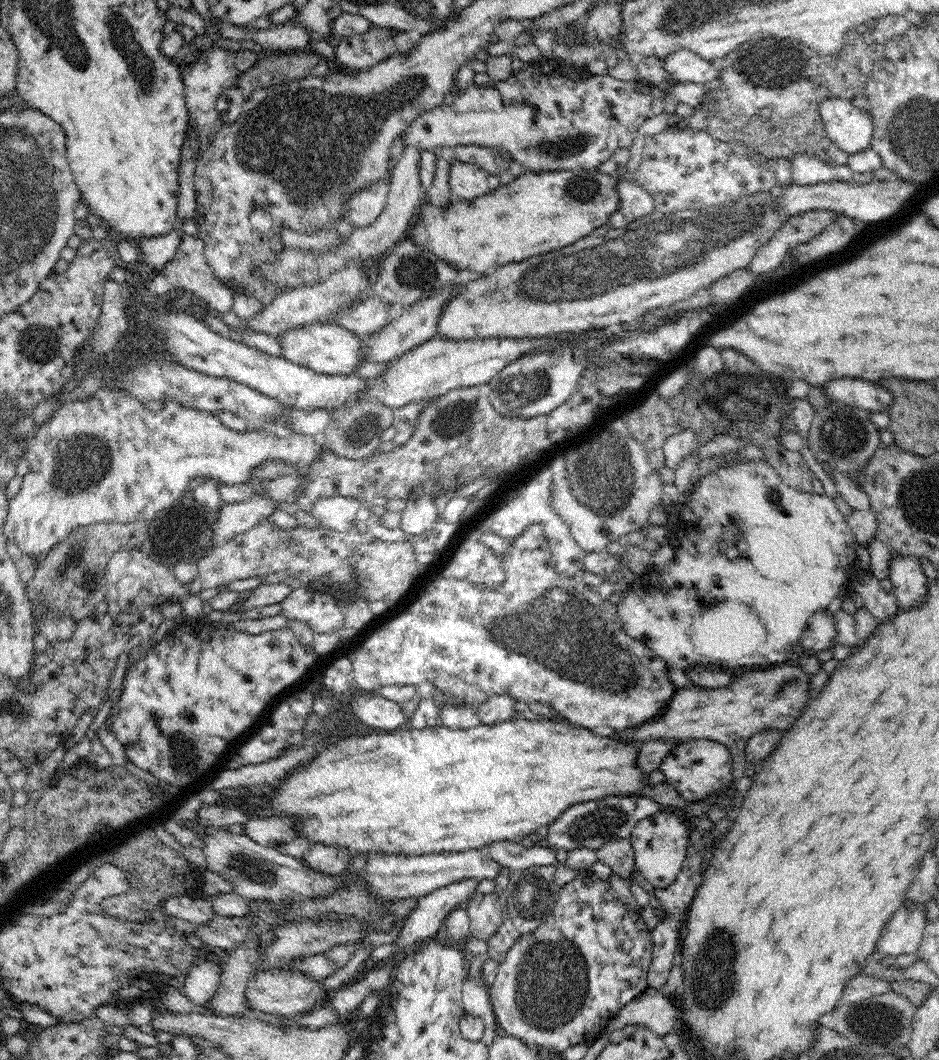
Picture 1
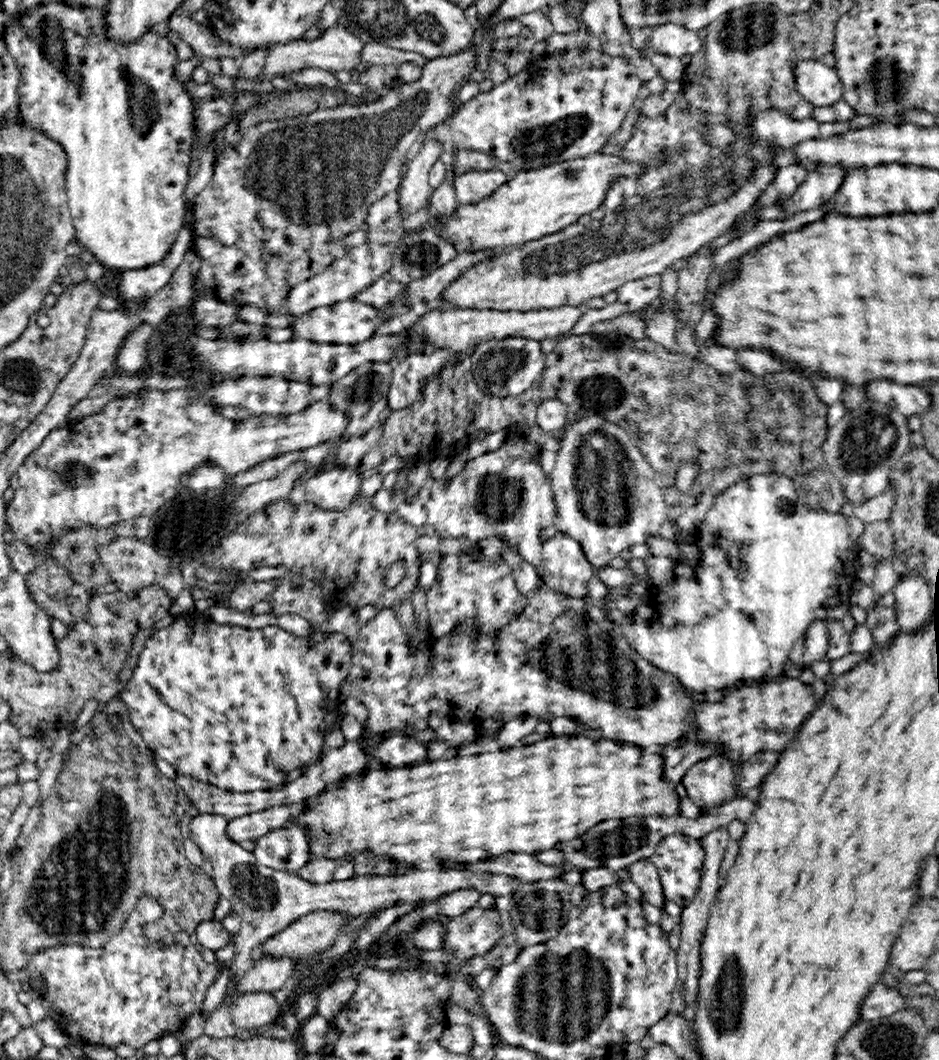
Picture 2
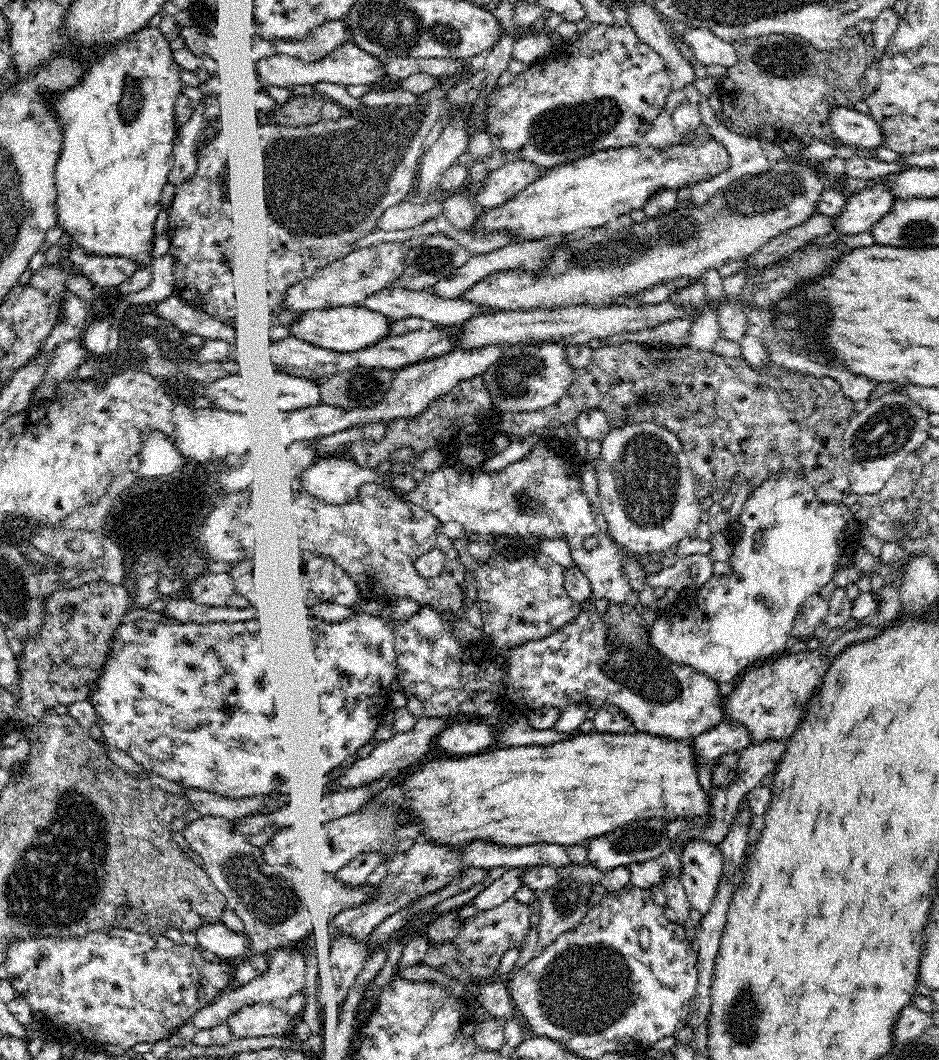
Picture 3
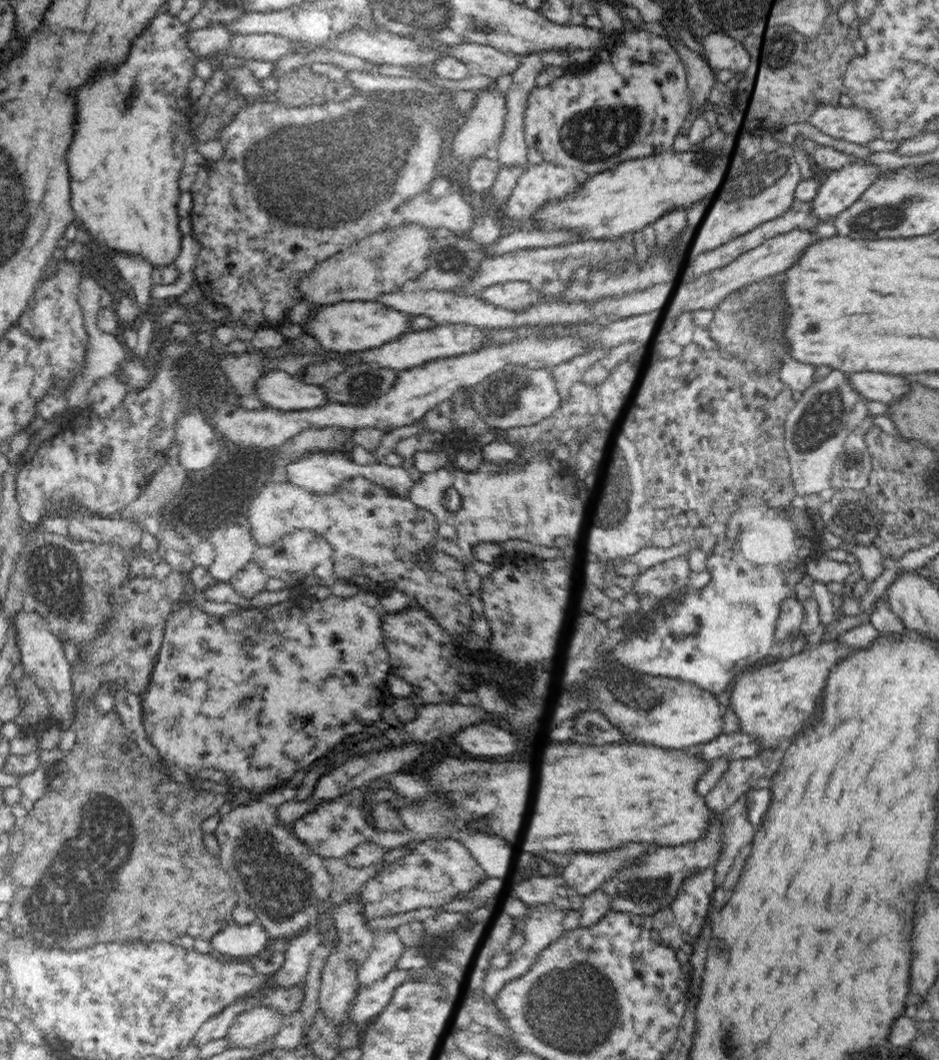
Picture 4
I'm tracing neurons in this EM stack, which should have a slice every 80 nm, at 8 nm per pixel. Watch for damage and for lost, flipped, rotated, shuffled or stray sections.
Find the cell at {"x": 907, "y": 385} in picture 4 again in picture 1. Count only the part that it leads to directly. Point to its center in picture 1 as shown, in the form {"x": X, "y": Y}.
{"x": 869, "y": 396}

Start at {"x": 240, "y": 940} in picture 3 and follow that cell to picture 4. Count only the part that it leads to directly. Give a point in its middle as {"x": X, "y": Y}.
{"x": 236, "y": 942}

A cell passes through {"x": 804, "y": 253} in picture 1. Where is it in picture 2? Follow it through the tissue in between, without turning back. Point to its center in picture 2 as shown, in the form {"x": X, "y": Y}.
{"x": 824, "y": 182}

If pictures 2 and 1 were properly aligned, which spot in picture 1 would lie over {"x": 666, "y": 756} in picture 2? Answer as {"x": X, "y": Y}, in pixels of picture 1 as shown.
{"x": 655, "y": 741}

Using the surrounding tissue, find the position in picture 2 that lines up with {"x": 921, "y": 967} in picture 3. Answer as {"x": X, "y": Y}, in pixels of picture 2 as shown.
{"x": 901, "y": 947}

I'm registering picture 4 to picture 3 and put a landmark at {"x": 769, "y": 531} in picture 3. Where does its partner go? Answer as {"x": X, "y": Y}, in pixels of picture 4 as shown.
{"x": 728, "y": 533}

